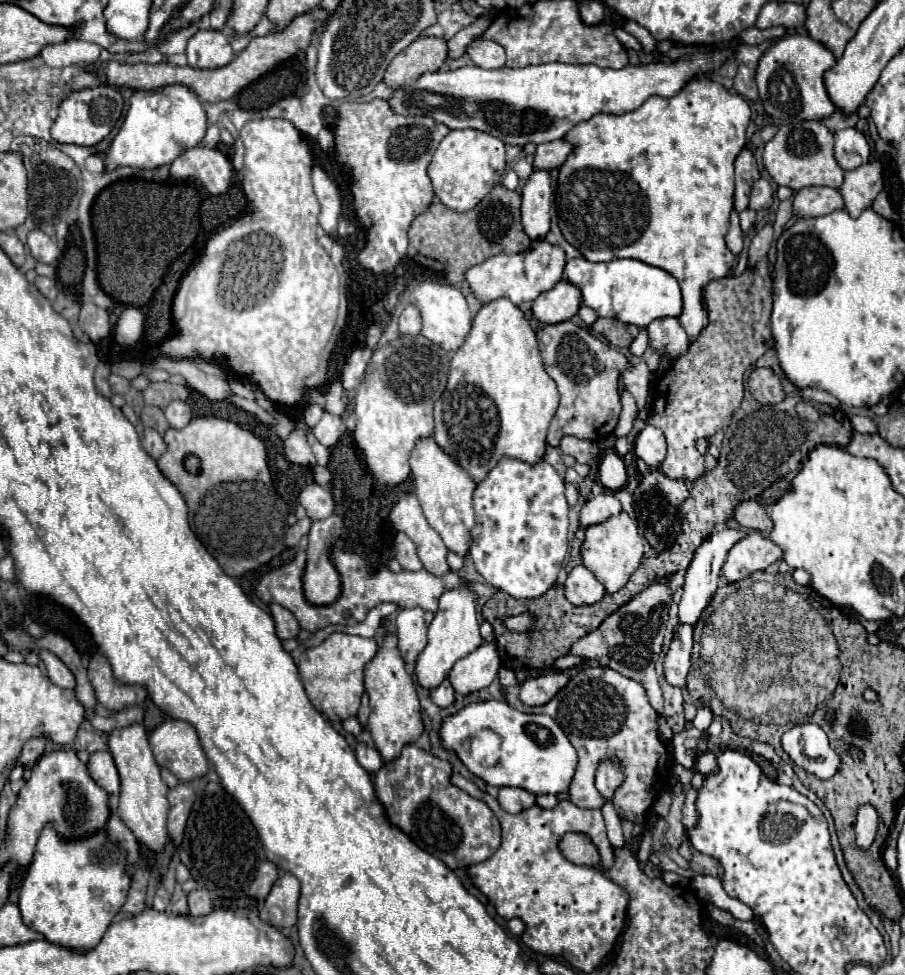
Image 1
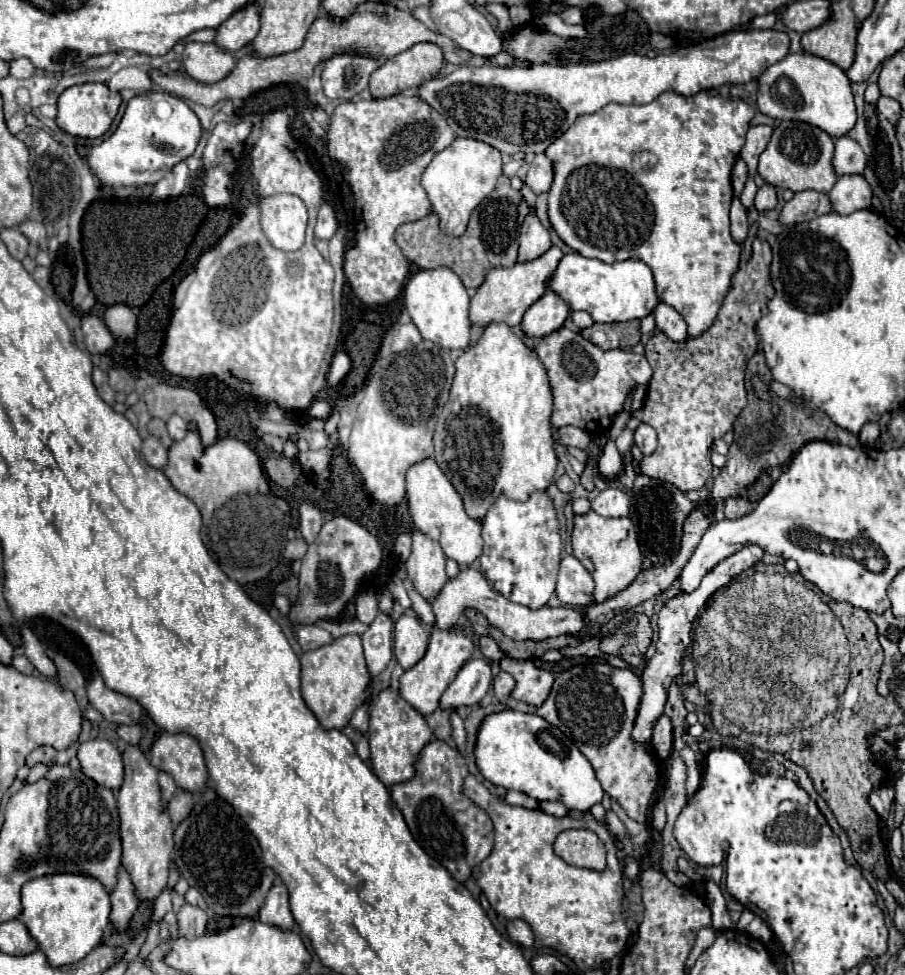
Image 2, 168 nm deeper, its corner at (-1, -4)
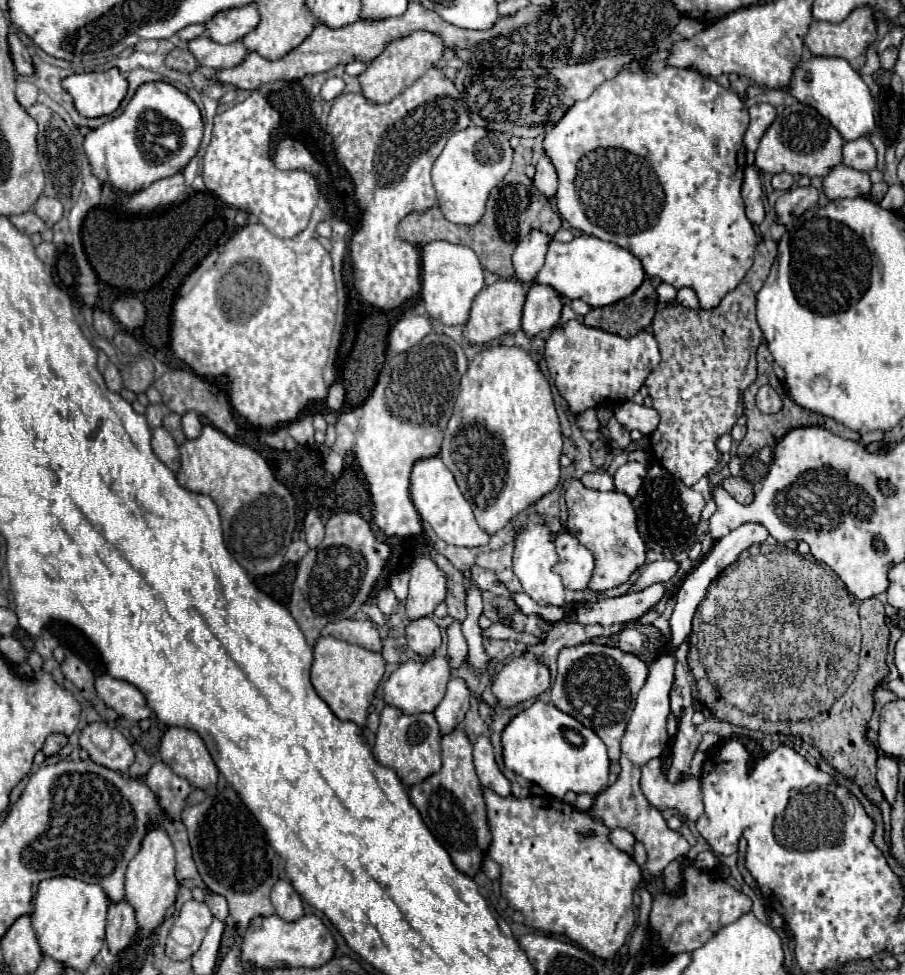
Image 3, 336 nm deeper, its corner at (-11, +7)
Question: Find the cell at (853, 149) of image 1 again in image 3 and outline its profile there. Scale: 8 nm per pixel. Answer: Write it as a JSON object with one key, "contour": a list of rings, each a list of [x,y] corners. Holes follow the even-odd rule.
{"contour":[[[857,138],[851,142],[845,142],[843,146],[843,164],[861,170],[861,172],[871,172],[877,164],[877,152],[869,138]]]}

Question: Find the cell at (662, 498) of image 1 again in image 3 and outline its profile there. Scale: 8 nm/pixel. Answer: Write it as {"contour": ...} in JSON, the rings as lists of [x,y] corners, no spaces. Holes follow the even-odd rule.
{"contour":[[[651,464],[643,488],[631,498],[637,514],[637,528],[649,550],[663,556],[679,556],[695,544],[695,530],[701,518],[705,500],[693,488],[687,488],[679,478],[671,476],[663,466]]]}

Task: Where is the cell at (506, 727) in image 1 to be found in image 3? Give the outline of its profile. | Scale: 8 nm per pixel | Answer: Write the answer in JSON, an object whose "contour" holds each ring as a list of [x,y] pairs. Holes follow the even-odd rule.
{"contour":[[[533,702],[507,724],[501,742],[505,766],[559,800],[569,790],[595,796],[609,786],[609,758],[603,740],[553,704]]]}

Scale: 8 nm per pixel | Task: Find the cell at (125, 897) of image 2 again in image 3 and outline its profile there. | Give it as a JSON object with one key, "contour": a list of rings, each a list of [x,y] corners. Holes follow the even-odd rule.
{"contour":[[[127,902],[111,904],[107,912],[107,946],[111,954],[123,952],[135,938],[137,922],[133,908]]]}

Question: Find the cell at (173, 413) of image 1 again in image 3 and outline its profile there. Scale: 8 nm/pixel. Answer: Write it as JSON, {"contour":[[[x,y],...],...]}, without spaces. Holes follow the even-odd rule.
{"contour":[[[195,412],[183,414],[183,430],[185,430],[185,436],[189,440],[193,440],[195,436],[199,436],[201,428],[203,428],[203,424],[201,424],[201,420],[199,420],[199,416]]]}

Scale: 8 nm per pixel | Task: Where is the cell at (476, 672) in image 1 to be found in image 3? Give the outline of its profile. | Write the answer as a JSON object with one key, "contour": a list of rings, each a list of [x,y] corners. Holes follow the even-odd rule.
{"contour":[[[461,678],[449,680],[445,698],[439,702],[439,706],[433,712],[443,736],[447,732],[453,732],[457,728],[457,724],[465,718],[465,714],[469,710],[469,700],[471,700],[471,690],[467,688],[465,680],[461,680]]]}

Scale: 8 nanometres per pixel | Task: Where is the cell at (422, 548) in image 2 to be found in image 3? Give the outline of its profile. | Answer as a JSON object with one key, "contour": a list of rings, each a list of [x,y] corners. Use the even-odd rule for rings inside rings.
{"contour":[[[431,546],[417,550],[415,566],[411,568],[409,592],[405,600],[405,612],[409,620],[431,616],[437,604],[445,600],[445,574],[429,558]]]}

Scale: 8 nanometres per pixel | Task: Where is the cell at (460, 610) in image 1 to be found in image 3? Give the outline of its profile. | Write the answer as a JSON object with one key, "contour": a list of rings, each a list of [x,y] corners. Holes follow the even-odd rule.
{"contour":[[[433,656],[427,662],[405,662],[383,684],[385,704],[389,704],[393,708],[399,708],[403,714],[433,712],[445,696],[449,674],[451,674],[449,662],[447,662],[447,658],[443,660],[441,656]]]}

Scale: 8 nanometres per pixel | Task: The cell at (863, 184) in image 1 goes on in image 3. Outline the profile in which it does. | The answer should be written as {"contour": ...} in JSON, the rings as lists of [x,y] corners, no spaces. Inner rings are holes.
{"contour":[[[837,164],[835,168],[831,168],[827,176],[823,176],[823,192],[829,200],[869,196],[869,190],[871,190],[869,174],[847,168],[843,164]]]}

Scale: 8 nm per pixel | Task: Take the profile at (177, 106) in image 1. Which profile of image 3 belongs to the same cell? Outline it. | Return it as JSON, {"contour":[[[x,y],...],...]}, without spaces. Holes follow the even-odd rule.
{"contour":[[[149,82],[149,84],[143,84],[135,92],[127,108],[117,118],[105,122],[103,126],[91,130],[85,136],[83,150],[91,164],[93,176],[97,176],[103,184],[105,182],[111,184],[115,190],[133,194],[137,190],[151,186],[155,180],[169,178],[175,172],[181,172],[189,164],[189,160],[197,154],[201,138],[203,138],[203,120],[201,120],[201,112],[195,106],[195,102],[171,84]]]}

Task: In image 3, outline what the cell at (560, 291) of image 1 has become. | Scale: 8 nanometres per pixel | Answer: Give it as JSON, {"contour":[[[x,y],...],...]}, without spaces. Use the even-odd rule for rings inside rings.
{"contour":[[[533,282],[525,296],[521,330],[531,338],[539,332],[553,330],[561,318],[561,308],[563,304],[559,300],[559,294],[551,286]]]}

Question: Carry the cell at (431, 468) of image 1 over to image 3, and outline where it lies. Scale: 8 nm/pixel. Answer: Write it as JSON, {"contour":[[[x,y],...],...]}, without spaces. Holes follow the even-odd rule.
{"contour":[[[439,456],[423,458],[415,462],[411,472],[411,500],[421,520],[425,520],[433,528],[433,532],[447,544],[473,548],[473,546],[485,546],[489,542],[489,534],[477,526],[471,506],[459,492],[459,486],[455,484],[453,474],[449,472],[449,468],[443,464]]]}

